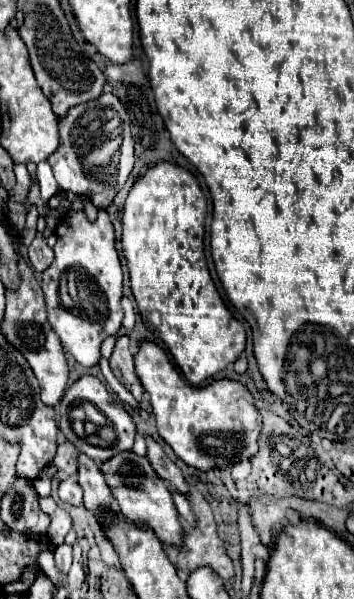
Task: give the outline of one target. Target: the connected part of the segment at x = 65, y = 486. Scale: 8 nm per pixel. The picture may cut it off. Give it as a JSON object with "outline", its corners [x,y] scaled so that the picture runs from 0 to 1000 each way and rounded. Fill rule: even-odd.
{"outline":[[[212,793],[189,796],[184,803],[172,803],[172,810],[167,810],[167,833],[178,840],[229,843],[229,830],[234,830],[234,820],[229,820],[229,810],[223,810]]]}

